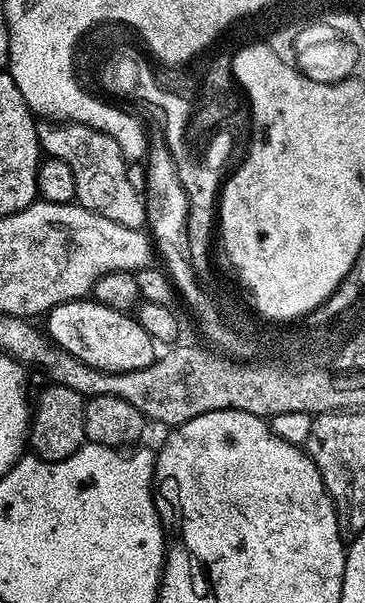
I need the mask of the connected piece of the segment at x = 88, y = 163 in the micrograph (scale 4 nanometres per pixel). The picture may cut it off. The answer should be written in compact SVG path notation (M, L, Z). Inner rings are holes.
M55 119L41 120L37 124L36 134L41 150L47 156L63 159L70 166L70 171L74 171L76 201L83 209L94 211L106 219L114 219L114 223L122 223L122 227L145 228L146 211L142 193L134 190L129 179L126 179L129 162L124 160L118 143L110 134L76 121L61 123Z

